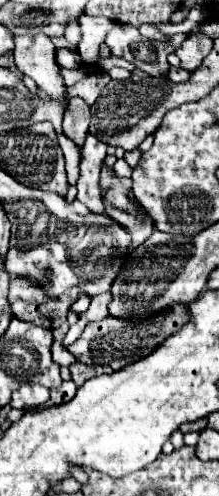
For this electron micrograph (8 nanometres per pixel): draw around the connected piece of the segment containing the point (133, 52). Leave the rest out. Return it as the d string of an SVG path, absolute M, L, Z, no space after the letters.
M115 24L115 28L105 38L105 44L111 48L113 56L131 60L135 64L135 68L143 70L145 74L167 78L167 74L169 74L167 56L183 40L185 40L185 34L175 34L165 42L147 40L139 34L137 28L131 28L127 24Z

